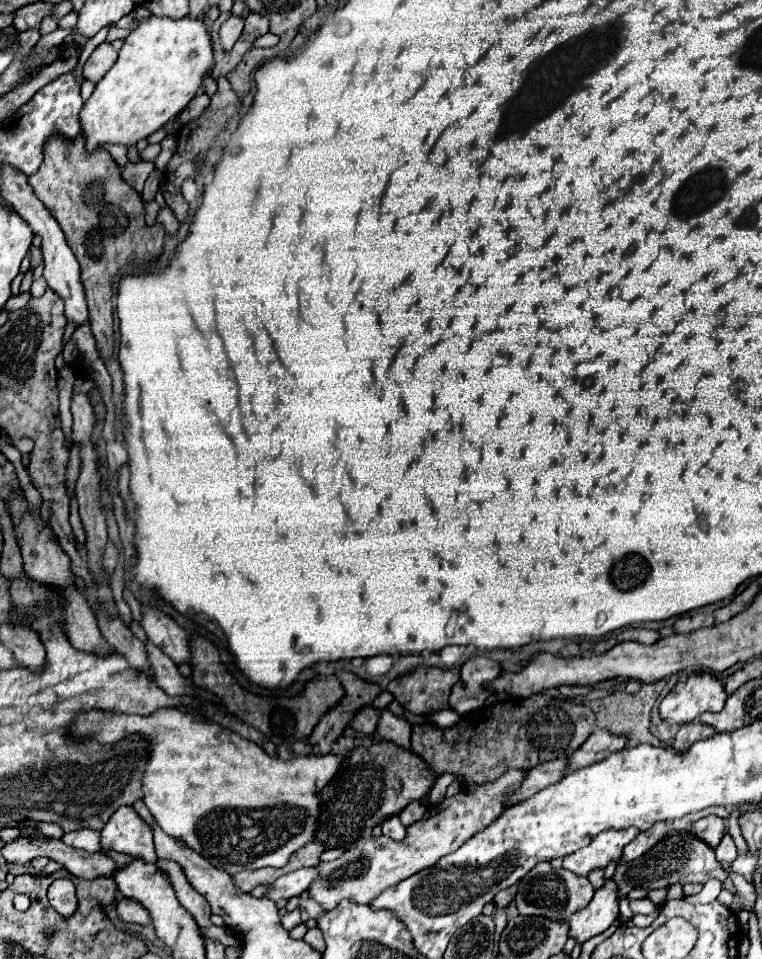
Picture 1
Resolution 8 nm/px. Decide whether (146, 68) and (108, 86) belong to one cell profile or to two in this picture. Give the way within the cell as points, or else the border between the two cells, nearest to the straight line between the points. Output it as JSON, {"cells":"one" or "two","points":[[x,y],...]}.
{"cells":"one","points":[[117,89]]}

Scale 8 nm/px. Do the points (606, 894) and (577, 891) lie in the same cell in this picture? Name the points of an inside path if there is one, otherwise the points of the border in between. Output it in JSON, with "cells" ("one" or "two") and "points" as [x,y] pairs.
{"cells":"two","points":[[569,921],[572,914],[577,912],[577,909],[583,908],[592,900],[594,890]]}

